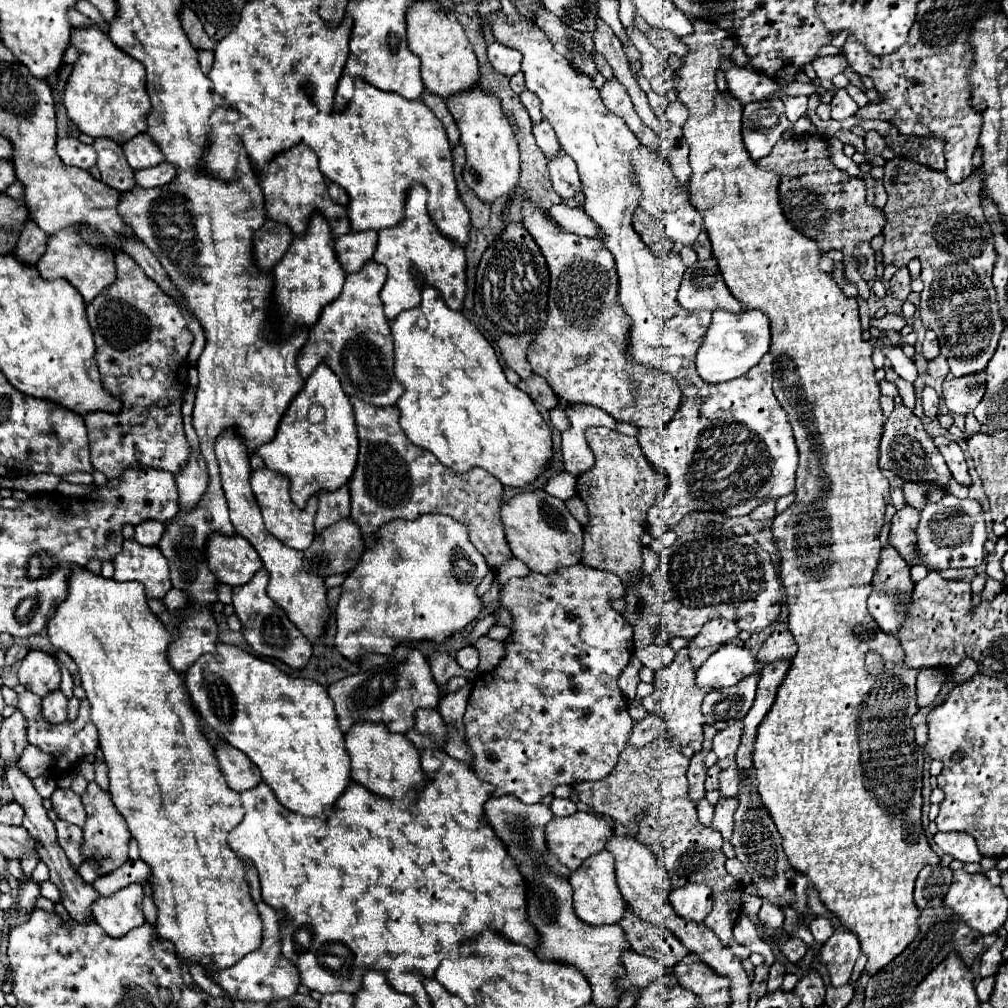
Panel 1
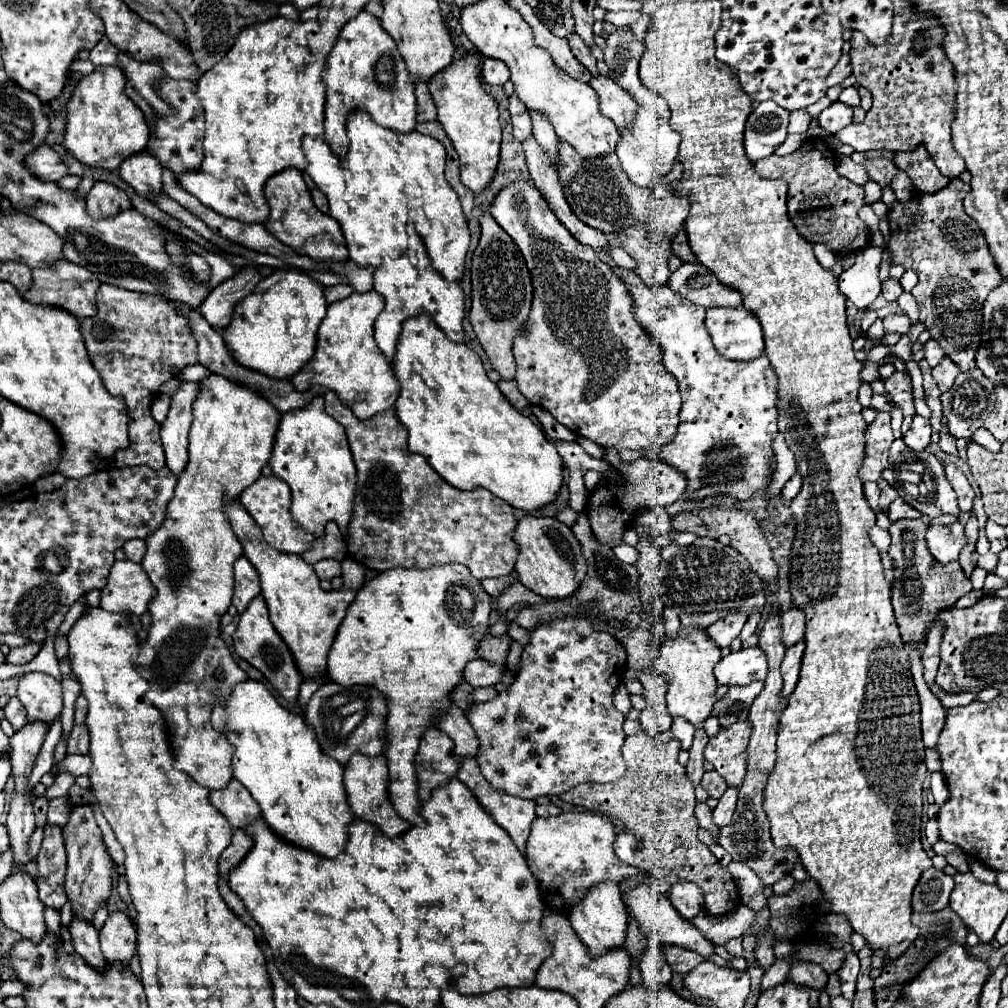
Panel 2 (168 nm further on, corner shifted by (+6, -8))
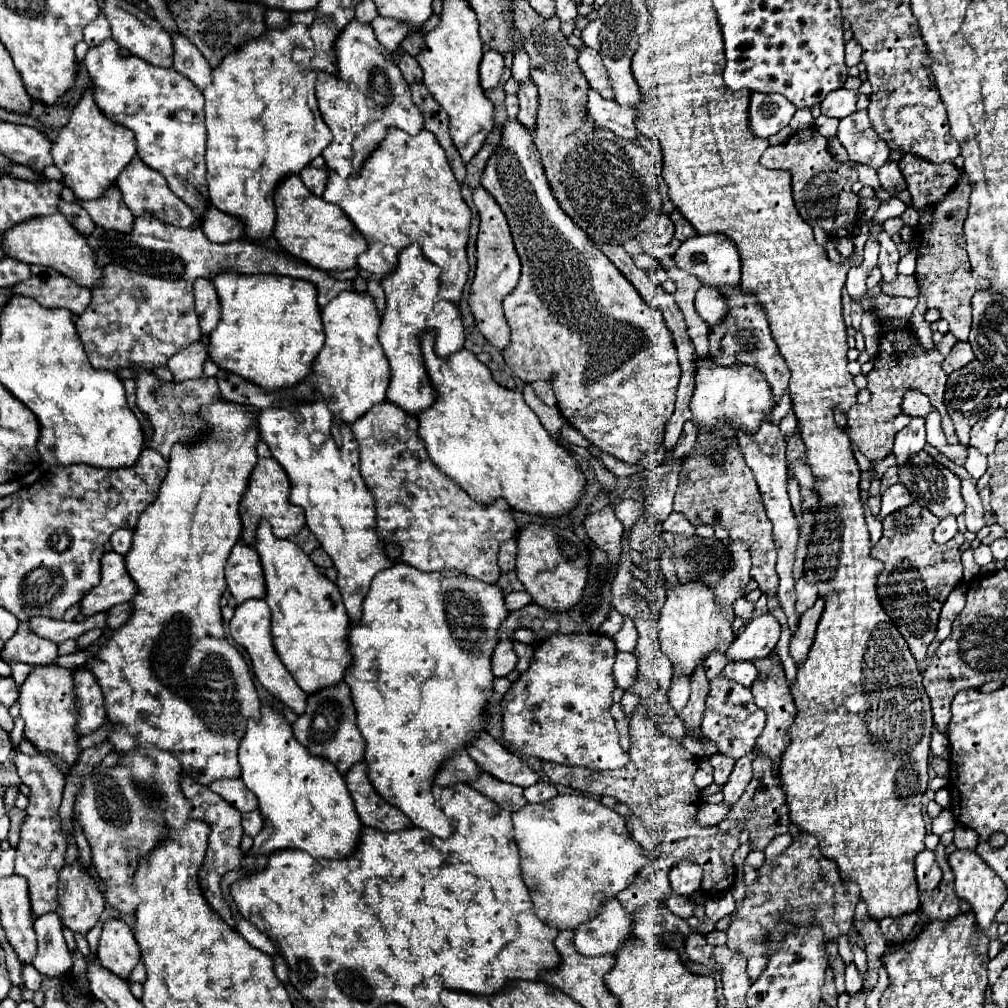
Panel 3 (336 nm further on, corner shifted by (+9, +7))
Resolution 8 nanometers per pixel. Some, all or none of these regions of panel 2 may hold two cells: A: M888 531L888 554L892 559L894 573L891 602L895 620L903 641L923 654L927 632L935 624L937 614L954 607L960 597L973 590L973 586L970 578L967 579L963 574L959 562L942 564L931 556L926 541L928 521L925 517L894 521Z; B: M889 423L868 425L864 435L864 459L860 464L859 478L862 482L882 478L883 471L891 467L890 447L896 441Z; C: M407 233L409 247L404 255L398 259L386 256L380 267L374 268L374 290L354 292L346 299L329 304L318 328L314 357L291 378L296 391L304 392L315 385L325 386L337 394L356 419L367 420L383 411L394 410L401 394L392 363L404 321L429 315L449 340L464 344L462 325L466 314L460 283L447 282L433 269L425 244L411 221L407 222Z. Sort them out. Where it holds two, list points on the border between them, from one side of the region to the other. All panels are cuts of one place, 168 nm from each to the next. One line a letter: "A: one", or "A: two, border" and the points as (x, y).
A: one
B: one
C: two, border (374, 290), (382, 297), (384, 304), (374, 321), (373, 338), (382, 355), (391, 364)

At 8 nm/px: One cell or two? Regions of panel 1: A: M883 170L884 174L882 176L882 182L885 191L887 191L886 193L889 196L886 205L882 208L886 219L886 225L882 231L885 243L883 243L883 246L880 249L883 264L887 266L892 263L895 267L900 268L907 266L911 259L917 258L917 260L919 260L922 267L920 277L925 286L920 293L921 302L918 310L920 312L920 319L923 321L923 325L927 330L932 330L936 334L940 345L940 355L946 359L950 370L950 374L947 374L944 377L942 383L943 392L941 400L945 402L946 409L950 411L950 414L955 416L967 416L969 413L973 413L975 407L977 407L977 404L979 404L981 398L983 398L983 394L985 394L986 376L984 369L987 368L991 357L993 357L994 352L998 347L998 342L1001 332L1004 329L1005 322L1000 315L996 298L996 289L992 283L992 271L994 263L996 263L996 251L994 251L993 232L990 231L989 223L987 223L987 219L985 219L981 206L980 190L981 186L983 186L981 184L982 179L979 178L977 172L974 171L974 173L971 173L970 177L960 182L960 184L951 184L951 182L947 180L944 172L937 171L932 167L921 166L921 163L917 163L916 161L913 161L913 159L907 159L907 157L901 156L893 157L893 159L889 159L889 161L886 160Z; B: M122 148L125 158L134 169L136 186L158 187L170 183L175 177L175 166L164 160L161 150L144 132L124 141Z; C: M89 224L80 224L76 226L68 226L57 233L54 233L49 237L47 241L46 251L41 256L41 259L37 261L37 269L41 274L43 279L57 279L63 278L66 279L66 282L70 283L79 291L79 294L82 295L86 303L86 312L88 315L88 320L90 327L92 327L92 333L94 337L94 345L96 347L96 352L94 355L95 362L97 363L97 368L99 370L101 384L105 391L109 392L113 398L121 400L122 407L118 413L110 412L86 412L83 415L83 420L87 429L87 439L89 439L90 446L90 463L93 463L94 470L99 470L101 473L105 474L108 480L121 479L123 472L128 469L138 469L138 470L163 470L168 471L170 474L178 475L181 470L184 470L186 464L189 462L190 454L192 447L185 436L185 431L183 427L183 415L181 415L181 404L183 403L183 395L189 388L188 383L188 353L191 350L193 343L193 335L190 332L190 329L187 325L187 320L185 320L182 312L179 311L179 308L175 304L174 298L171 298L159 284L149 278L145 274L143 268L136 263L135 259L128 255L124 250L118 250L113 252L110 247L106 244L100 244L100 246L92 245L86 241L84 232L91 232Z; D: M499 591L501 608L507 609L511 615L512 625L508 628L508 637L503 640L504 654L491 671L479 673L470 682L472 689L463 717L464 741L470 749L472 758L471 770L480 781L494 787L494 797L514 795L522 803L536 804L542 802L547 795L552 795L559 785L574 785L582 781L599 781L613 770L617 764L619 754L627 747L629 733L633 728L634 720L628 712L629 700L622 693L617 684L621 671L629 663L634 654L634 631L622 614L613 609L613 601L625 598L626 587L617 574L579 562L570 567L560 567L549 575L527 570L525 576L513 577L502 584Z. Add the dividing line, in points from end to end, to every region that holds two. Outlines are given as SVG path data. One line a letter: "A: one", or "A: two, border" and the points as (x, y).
A: two, border (983, 371), (978, 370), (975, 373), (961, 376), (950, 374)
B: two, border (163, 161), (154, 166), (134, 170)
C: two, border (114, 252), (114, 278), (86, 304)
D: one

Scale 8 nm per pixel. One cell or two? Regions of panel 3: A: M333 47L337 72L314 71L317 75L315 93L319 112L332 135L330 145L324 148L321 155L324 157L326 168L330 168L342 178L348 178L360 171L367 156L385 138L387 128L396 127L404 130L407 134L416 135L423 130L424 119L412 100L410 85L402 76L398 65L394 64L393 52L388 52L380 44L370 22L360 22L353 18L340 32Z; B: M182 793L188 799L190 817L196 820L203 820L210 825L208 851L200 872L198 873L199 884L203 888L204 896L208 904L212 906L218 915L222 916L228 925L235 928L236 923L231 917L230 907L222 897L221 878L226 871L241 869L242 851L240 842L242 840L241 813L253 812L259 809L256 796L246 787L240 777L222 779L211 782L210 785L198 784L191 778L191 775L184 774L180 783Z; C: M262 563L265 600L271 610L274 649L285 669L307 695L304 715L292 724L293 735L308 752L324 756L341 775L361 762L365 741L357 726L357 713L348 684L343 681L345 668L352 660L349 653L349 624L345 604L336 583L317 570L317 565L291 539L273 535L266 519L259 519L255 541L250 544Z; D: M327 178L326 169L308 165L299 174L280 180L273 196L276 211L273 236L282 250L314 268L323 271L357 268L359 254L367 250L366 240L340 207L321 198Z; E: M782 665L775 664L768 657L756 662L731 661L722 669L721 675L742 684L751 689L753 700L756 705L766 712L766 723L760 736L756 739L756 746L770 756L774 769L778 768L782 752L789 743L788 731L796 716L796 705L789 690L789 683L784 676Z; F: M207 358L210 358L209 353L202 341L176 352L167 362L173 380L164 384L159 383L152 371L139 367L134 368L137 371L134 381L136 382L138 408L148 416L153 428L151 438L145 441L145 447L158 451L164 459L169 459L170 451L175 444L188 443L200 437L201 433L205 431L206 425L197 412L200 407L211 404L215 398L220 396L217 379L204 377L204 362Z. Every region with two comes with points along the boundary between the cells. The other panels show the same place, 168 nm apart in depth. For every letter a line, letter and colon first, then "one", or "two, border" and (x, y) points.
A: one
B: two, border (207, 787), (221, 796), (240, 813)
C: two, border (342, 681), (337, 681), (307, 695)
D: two, border (299, 174), (304, 185), (316, 195), (321, 196)
E: two, border (753, 662), (758, 675), (751, 684), (751, 688)
F: two, border (203, 377), (189, 379), (182, 383), (171, 382)

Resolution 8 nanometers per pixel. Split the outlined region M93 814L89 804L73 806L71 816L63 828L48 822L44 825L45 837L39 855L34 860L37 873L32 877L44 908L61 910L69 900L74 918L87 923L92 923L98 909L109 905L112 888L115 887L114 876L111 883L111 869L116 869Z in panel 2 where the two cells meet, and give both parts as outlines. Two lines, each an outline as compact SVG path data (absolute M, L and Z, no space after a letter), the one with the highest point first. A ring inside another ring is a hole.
M89 804L73 806L71 816L62 828L68 858L64 890L71 903L74 918L87 923L92 923L98 909L109 905L112 888L115 887L114 876L111 883L111 869L116 869L93 814Z
M49 824L43 827L43 842L35 863L37 873L32 877L36 883L37 894L44 908L61 910L67 903L64 890L64 879L67 870L67 852L64 843L62 827L59 824Z

